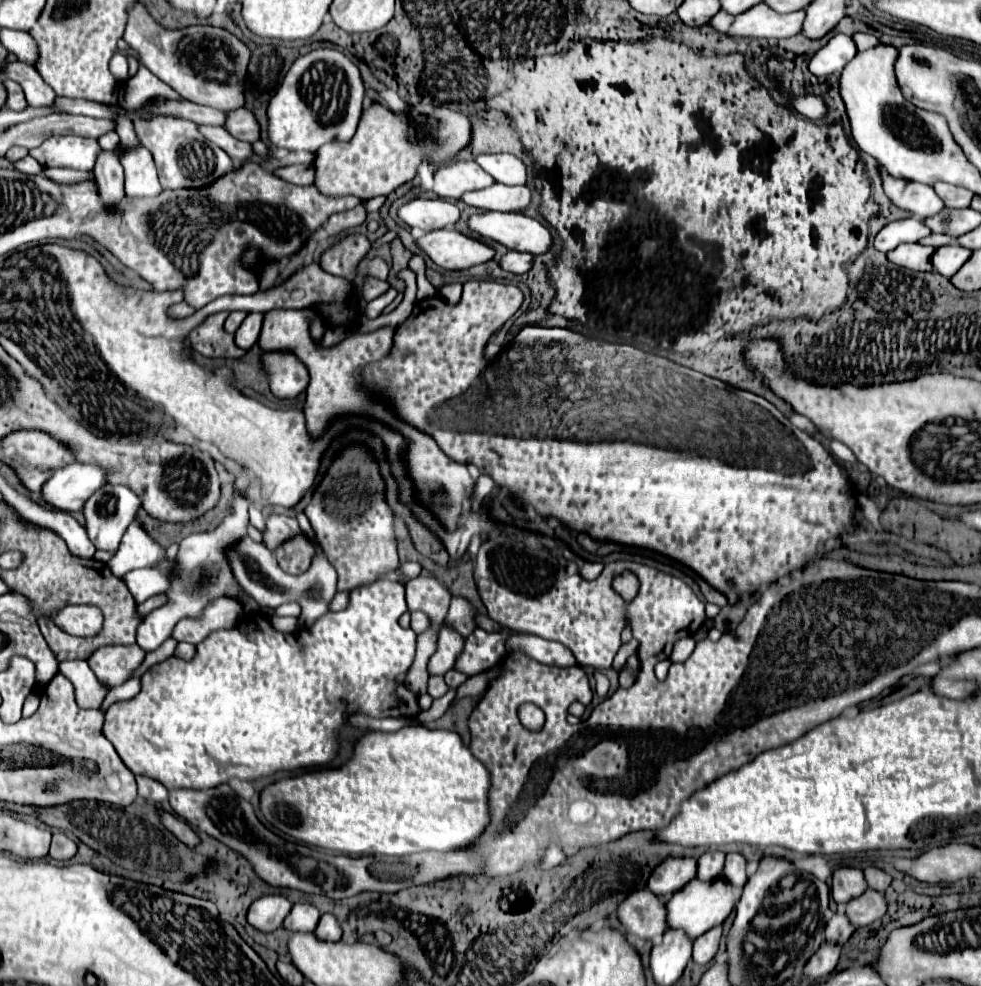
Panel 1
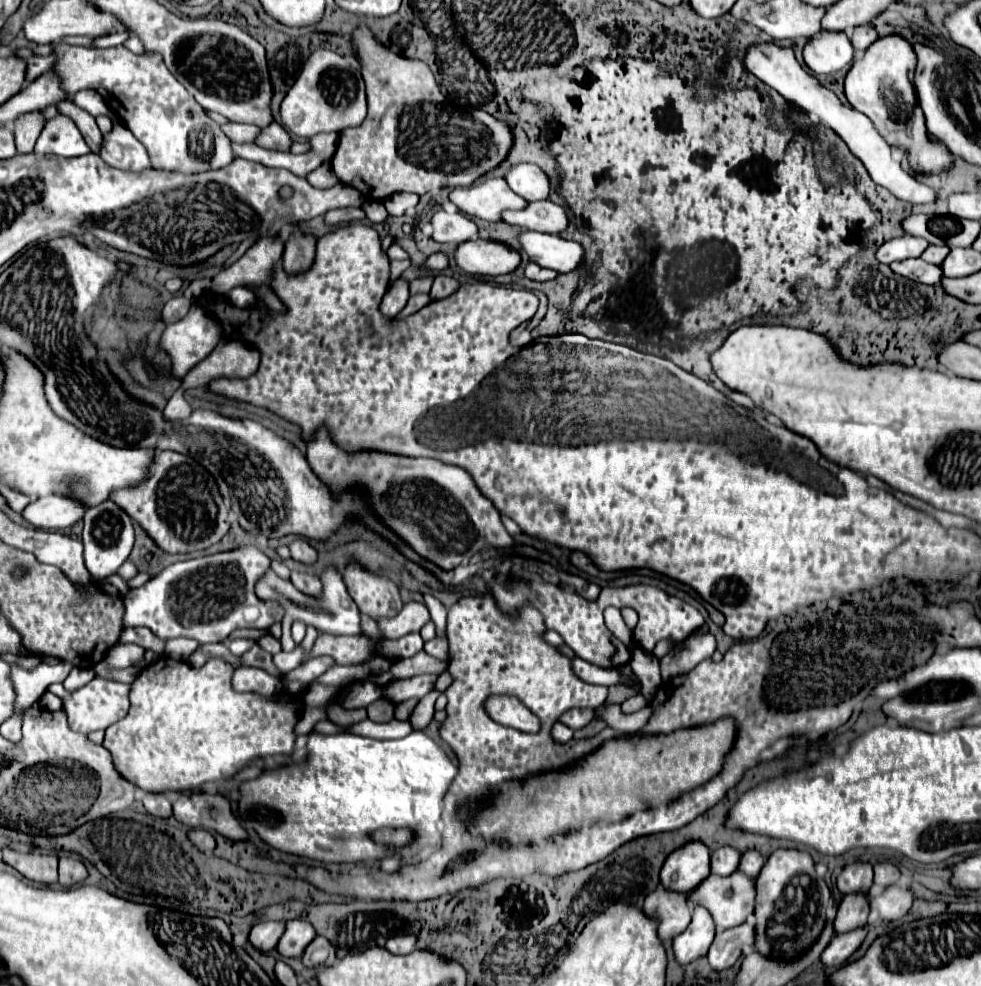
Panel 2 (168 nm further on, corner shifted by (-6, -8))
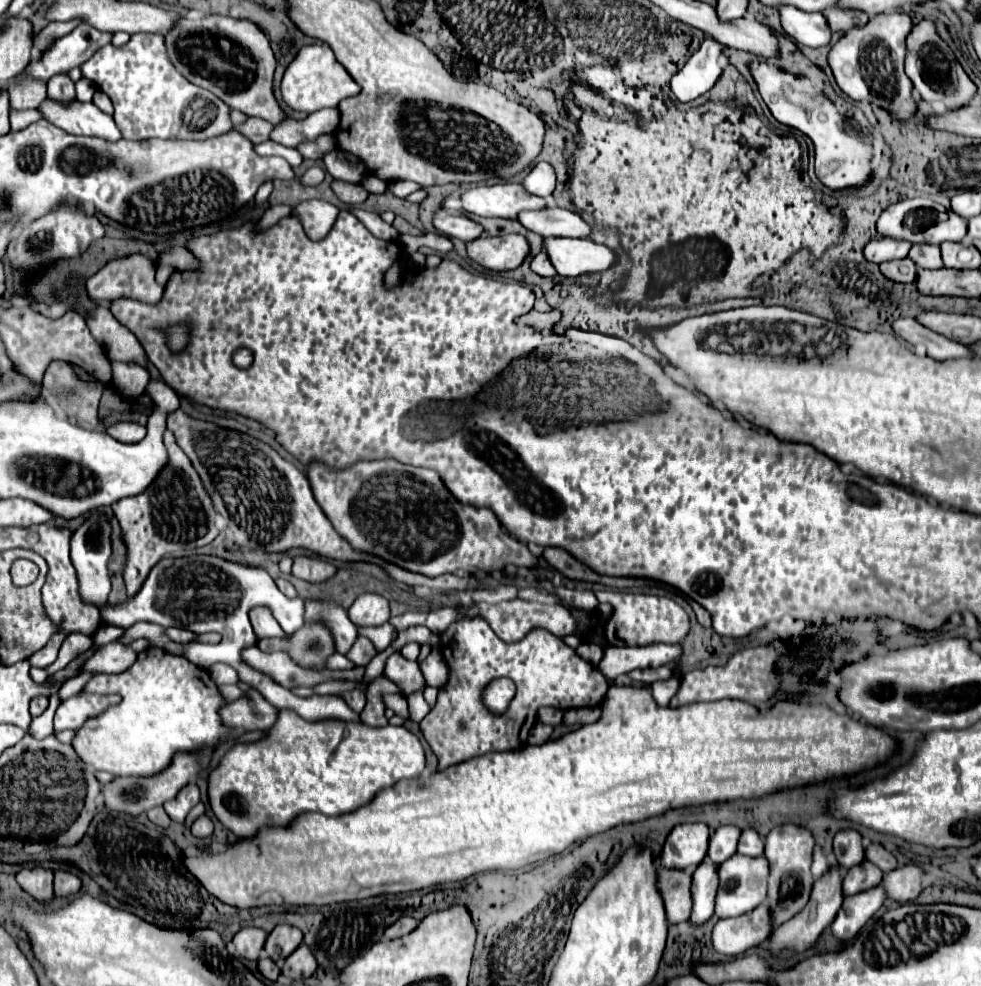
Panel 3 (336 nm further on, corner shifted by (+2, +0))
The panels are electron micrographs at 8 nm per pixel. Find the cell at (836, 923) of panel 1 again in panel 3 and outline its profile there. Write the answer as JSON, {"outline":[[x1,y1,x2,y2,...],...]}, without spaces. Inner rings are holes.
{"outline":[[863,861,861,865,855,865,853,869,849,869,845,873,843,879,843,895,855,895,861,891,867,891,871,887,877,887,881,883,881,869,877,869,877,865,873,865,871,861]]}

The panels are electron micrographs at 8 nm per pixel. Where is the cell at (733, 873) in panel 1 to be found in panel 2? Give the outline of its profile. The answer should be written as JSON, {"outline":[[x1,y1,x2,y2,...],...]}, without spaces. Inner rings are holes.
{"outline":[[747,851,747,853,743,853,743,855,741,855,739,871,741,871,741,873,745,873,747,877,755,879,755,877,759,875,759,871,761,871,763,863,765,863,765,859,763,859,757,851]]}

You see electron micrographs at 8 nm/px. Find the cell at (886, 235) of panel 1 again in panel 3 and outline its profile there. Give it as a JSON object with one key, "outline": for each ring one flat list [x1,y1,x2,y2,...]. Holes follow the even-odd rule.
{"outline":[[877,239,877,241,871,241,863,255,867,261,873,261,875,265,879,263,885,263,885,261,893,261,893,259,905,259,907,253,911,249,911,243,907,241,893,241,893,239]]}

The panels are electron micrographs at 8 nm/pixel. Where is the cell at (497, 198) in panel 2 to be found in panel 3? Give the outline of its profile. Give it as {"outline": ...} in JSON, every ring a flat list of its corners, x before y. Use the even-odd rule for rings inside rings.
{"outline":[[487,183,469,189,461,197,463,209,481,217,505,217,517,219,521,211,537,211,547,207,543,197,531,195,521,183]]}

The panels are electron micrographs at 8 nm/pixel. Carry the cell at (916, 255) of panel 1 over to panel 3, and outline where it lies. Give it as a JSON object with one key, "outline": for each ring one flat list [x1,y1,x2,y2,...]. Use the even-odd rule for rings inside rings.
{"outline":[[899,259,899,261,887,261,879,265,881,273,889,277,891,281,901,283,913,283,917,277,917,265,911,259]]}

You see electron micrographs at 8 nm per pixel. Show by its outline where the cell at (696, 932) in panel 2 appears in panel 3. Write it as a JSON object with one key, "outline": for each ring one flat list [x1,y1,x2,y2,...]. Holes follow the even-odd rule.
{"outline":[[703,861,693,873,693,913,691,923,701,925,713,915,713,901,717,895,717,865]]}

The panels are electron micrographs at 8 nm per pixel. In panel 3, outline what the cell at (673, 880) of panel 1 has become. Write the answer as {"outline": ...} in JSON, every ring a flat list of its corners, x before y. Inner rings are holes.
{"outline":[[685,823,673,827,661,853,661,865,667,869,685,869,689,865,699,865,707,855,709,835,711,831,705,823]]}

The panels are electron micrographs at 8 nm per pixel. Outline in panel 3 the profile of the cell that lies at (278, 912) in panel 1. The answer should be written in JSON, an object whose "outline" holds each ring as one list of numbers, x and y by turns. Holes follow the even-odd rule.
{"outline":[[245,927,233,937,231,943,237,949,239,957,249,959,249,961,257,961,259,955,261,955,261,949,265,945,265,939,267,939,267,933,263,929]]}

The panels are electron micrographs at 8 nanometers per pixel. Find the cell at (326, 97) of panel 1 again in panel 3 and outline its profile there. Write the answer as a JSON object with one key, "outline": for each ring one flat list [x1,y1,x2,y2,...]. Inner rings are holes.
{"outline":[[305,45,297,53,297,57,291,61,289,69,283,75,281,93,289,109,299,113,313,113,323,107,337,107,339,101,345,97,357,95,359,85,353,81,353,77,347,73,347,69,335,59,329,45]]}

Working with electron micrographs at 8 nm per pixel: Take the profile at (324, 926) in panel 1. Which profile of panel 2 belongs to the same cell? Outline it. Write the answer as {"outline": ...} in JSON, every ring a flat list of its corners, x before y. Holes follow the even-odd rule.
{"outline":[[315,937,305,953,303,953,303,963,307,967,323,967,323,965,331,965,335,961,335,949,333,945,325,939,325,937]]}

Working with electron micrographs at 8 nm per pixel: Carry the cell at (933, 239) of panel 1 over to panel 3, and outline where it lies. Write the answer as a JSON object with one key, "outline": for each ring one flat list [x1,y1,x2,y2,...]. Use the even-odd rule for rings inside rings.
{"outline":[[913,245,909,251,909,259,923,269,941,269,941,253,937,245]]}

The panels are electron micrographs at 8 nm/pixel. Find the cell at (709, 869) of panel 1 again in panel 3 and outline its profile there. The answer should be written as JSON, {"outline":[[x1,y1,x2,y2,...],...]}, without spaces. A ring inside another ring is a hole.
{"outline":[[723,825,723,827,719,827,719,829,711,835,707,857,709,857,713,863,717,863,717,865,723,863,723,861,727,861,727,859,737,851,739,835,741,835,741,829,735,827,735,825]]}

